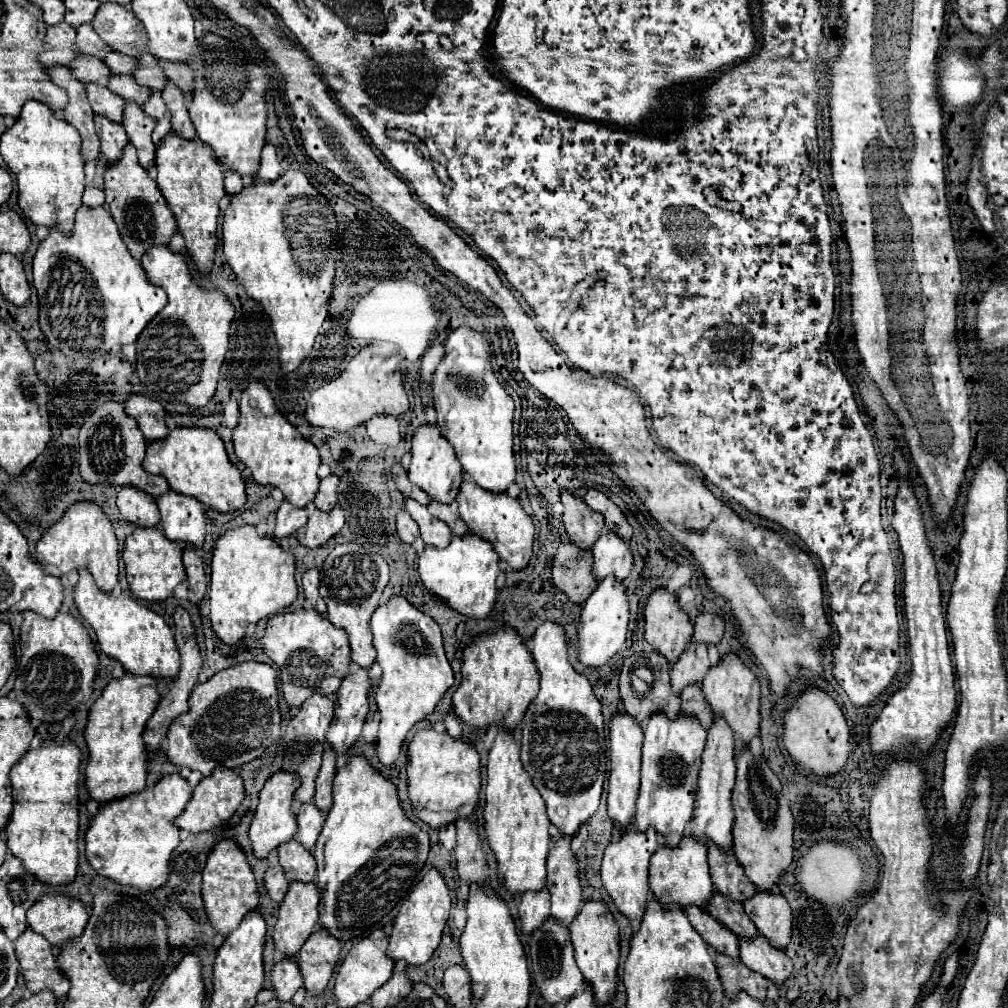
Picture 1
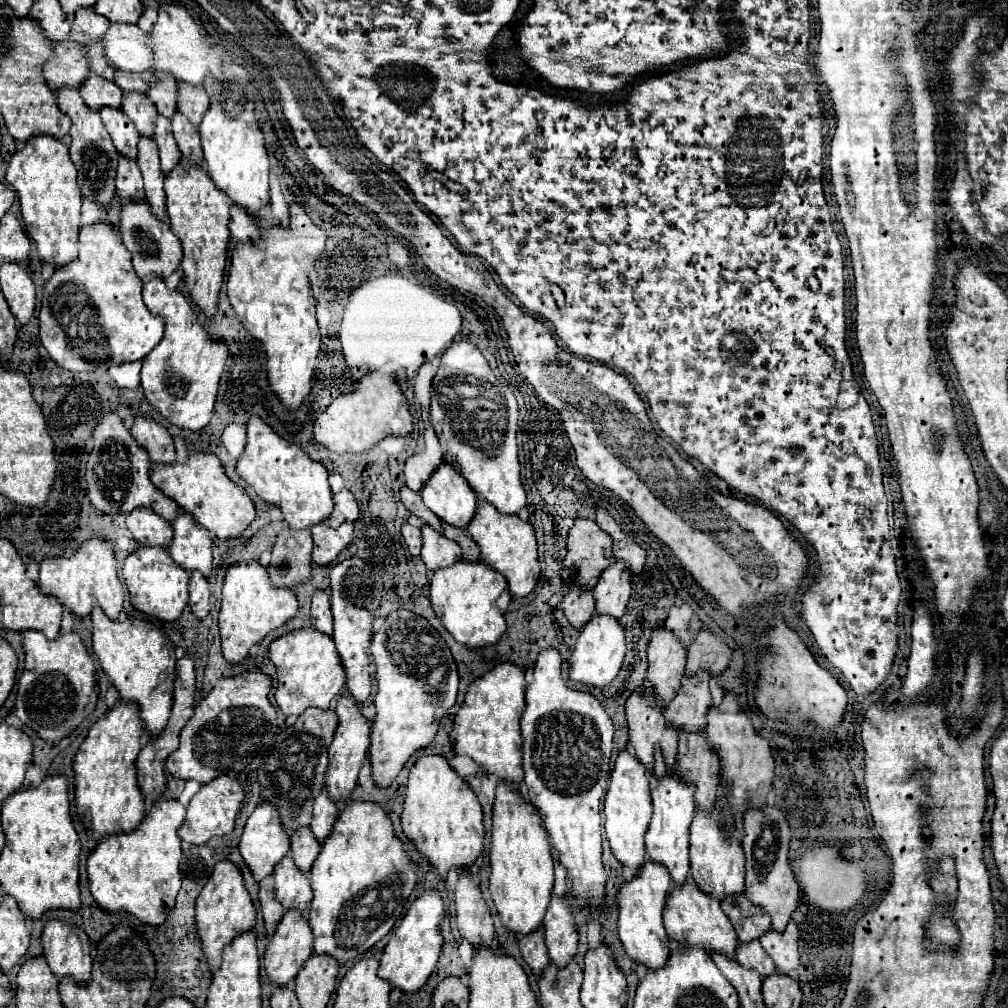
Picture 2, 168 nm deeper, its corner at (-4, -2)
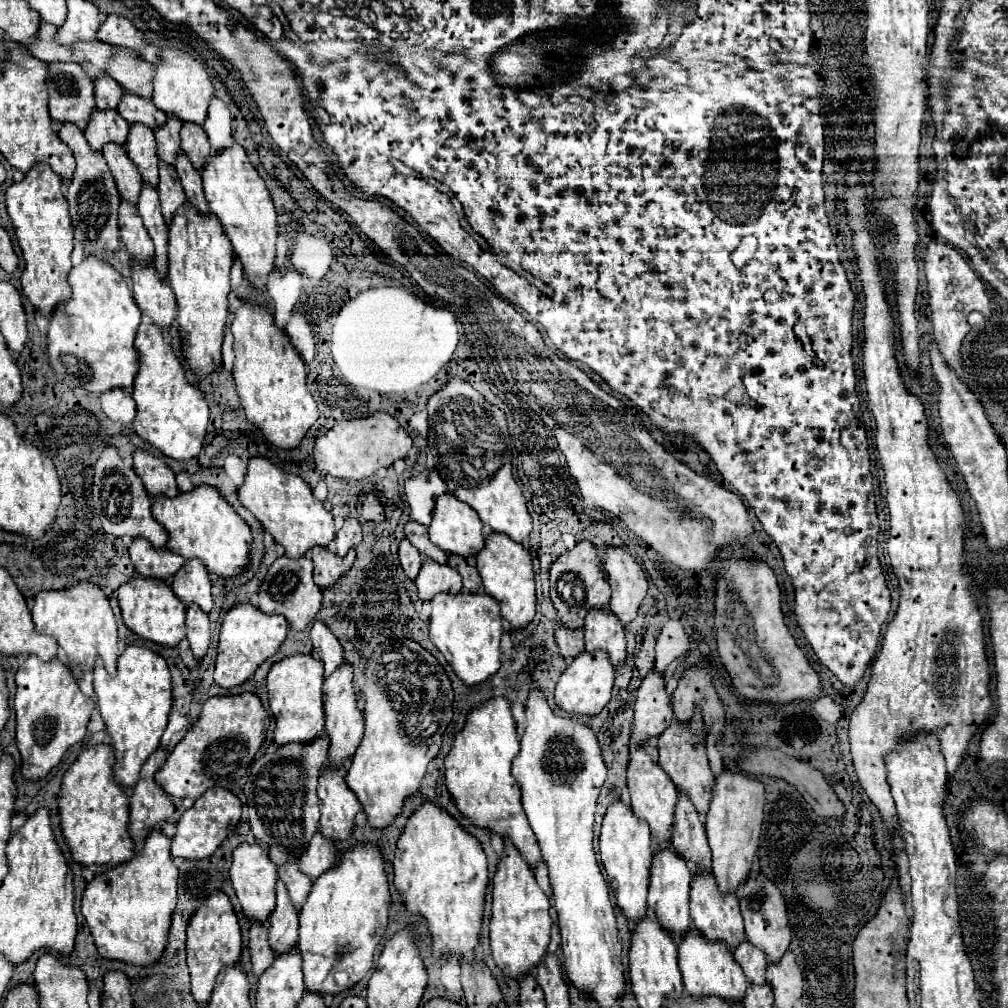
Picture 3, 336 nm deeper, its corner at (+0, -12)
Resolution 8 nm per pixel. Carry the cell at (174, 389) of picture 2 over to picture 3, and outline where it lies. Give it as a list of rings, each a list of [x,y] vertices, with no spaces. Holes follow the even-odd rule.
[[[143,322],[139,326],[135,350],[139,354],[139,370],[133,384],[133,400],[137,404],[137,416],[133,420],[135,434],[167,458],[183,462],[197,458],[209,422],[209,406],[203,392],[187,382],[181,362],[155,324]]]

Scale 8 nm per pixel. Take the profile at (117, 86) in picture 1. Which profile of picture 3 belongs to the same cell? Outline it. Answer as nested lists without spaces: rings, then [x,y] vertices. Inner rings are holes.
[[[131,124],[127,140],[127,156],[137,166],[145,184],[157,188],[159,182],[159,160],[155,150],[155,136],[145,126]]]

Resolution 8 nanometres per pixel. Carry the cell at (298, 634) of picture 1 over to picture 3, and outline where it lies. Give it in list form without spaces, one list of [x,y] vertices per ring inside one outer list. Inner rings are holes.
[[[289,656],[271,666],[267,674],[267,690],[269,690],[269,706],[277,722],[273,734],[273,742],[277,746],[285,746],[289,742],[307,744],[317,736],[321,736],[321,728],[325,728],[325,720],[321,720],[323,680],[325,676],[321,660],[313,656]]]

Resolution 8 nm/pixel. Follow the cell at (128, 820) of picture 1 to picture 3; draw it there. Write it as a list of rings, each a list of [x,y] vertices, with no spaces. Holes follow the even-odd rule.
[[[151,832],[141,854],[125,864],[113,866],[87,884],[81,914],[101,958],[133,966],[151,966],[163,956],[177,904],[177,866],[171,860],[169,846],[169,838],[161,832]]]

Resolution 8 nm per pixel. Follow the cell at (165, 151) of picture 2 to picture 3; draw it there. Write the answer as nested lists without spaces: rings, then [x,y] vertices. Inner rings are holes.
[[[165,162],[159,164],[157,192],[159,192],[159,200],[161,200],[163,218],[165,218],[167,224],[171,224],[177,210],[187,202],[187,196],[185,196],[183,188],[181,188],[181,182],[179,182],[179,176],[177,176],[175,168],[165,164]]]

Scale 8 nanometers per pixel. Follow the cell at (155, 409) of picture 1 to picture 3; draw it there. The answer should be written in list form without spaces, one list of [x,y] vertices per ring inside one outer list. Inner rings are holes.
[[[137,450],[133,454],[133,470],[141,478],[147,494],[151,498],[163,494],[167,498],[175,498],[179,494],[175,474],[169,466],[165,466],[163,458],[151,456],[145,450]]]

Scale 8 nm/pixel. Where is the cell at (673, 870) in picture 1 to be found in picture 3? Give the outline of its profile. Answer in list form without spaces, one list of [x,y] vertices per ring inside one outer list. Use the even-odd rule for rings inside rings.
[[[689,930],[681,942],[679,942],[679,968],[683,974],[685,992],[693,998],[707,998],[715,996],[725,1002],[743,1002],[747,980],[741,968],[737,968],[737,962],[733,960],[731,952],[725,952],[721,944],[709,944],[709,940],[703,940],[703,936],[697,930]]]

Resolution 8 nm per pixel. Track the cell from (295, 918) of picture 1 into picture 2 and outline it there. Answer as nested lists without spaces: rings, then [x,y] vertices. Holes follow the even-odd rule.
[[[287,910],[265,950],[265,970],[271,982],[285,986],[303,966],[305,958],[313,954],[313,932],[307,912]]]

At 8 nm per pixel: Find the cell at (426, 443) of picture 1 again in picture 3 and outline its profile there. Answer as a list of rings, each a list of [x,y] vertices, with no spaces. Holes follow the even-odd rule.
[[[443,494],[437,498],[433,522],[429,526],[429,540],[447,554],[463,558],[477,556],[485,546],[483,522],[465,502]]]

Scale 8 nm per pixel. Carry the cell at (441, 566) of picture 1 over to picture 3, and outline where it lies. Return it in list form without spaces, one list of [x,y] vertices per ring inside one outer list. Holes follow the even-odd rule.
[[[459,592],[457,596],[449,594],[435,596],[431,606],[433,614],[429,622],[429,640],[447,658],[457,678],[467,686],[475,686],[485,682],[491,674],[495,674],[501,666],[499,640],[503,634],[499,604],[491,596],[485,596],[483,592],[479,594]]]

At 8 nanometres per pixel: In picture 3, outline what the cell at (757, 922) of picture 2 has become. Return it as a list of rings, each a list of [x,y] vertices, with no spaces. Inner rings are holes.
[[[747,940],[741,942],[741,948],[737,948],[737,952],[733,954],[735,962],[743,968],[747,980],[751,984],[765,984],[765,970],[767,970],[767,960],[765,956],[761,956],[761,952],[757,952],[757,948],[753,948]]]

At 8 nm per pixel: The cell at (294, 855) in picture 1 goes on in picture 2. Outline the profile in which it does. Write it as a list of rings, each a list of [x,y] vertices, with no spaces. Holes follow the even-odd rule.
[[[285,856],[275,866],[275,890],[277,890],[277,898],[281,900],[285,910],[289,910],[289,908],[305,910],[307,902],[311,902],[311,898],[313,898],[309,872],[299,870],[291,856]]]

